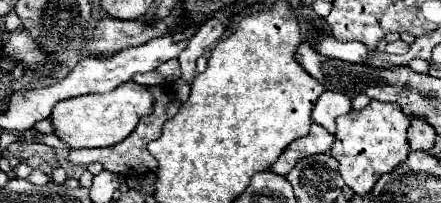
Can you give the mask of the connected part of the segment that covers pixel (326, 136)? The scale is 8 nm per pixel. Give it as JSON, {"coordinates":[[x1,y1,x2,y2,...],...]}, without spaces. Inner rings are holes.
{"coordinates":[[314,123,314,133,308,133,306,137,292,141,284,149,284,153,278,157,278,161,270,167,270,171,278,173,278,175,286,175,296,165,298,159,302,159,306,155,314,155,314,153,328,153,332,143,334,143,334,135]]}

